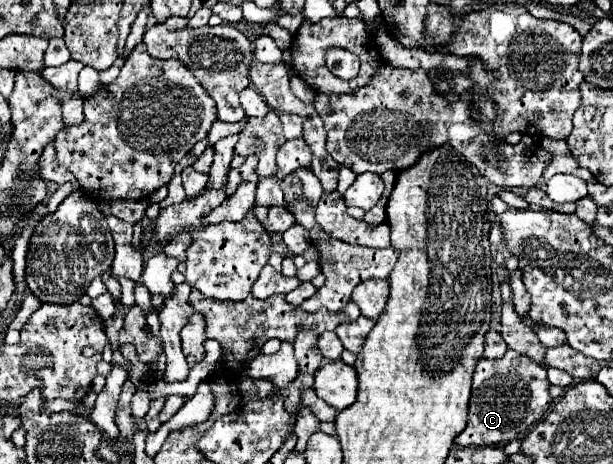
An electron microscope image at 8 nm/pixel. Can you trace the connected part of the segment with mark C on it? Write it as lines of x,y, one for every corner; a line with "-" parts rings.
508,350
500,360
478,360
472,384
468,426
456,436
456,444
490,446
522,438
524,432
528,432
532,424
540,422
550,410
552,398
548,394
548,388
550,382
546,378
546,368
534,364
532,360
514,350

